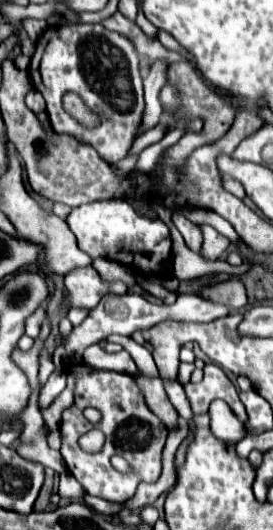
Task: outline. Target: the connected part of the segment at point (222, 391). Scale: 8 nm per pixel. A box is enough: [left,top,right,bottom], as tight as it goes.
[185,363,247,423]

